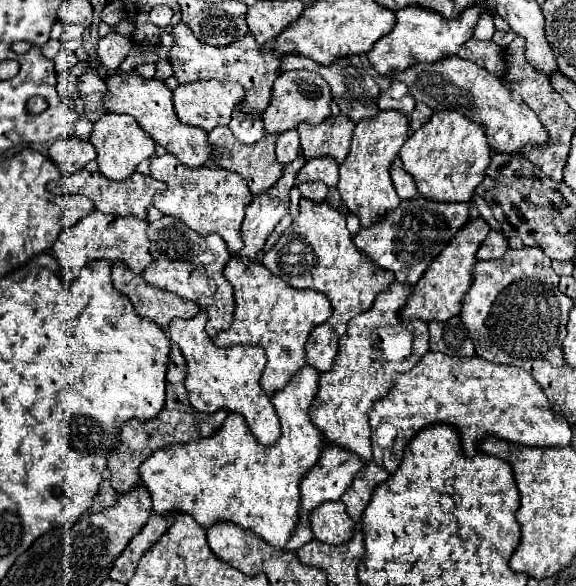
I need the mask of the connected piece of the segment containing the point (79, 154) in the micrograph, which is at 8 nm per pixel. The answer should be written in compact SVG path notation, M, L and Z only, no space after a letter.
M66 136L50 146L49 158L62 170L62 174L74 174L88 162L96 160L96 150L88 140Z

